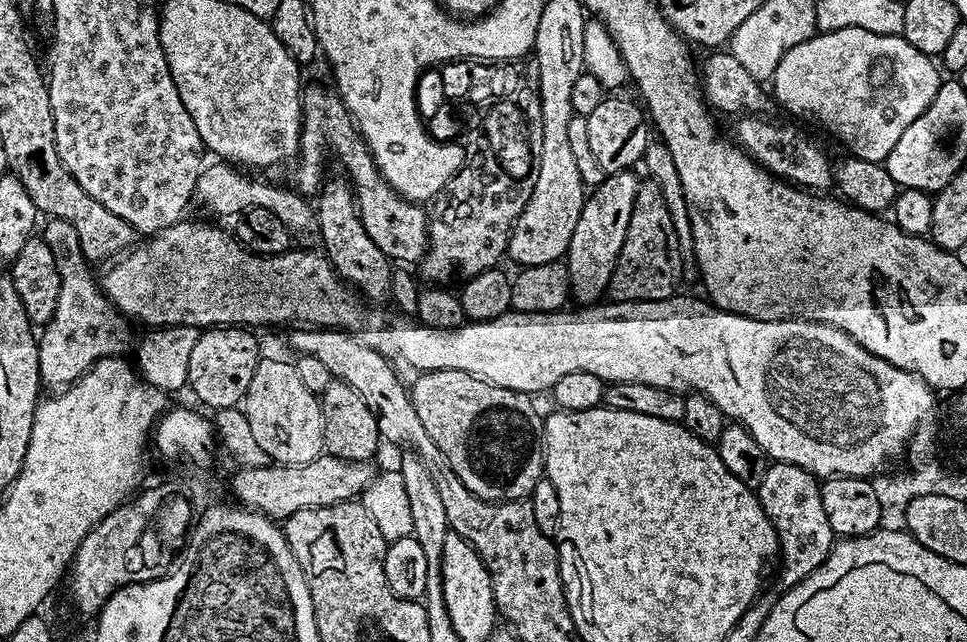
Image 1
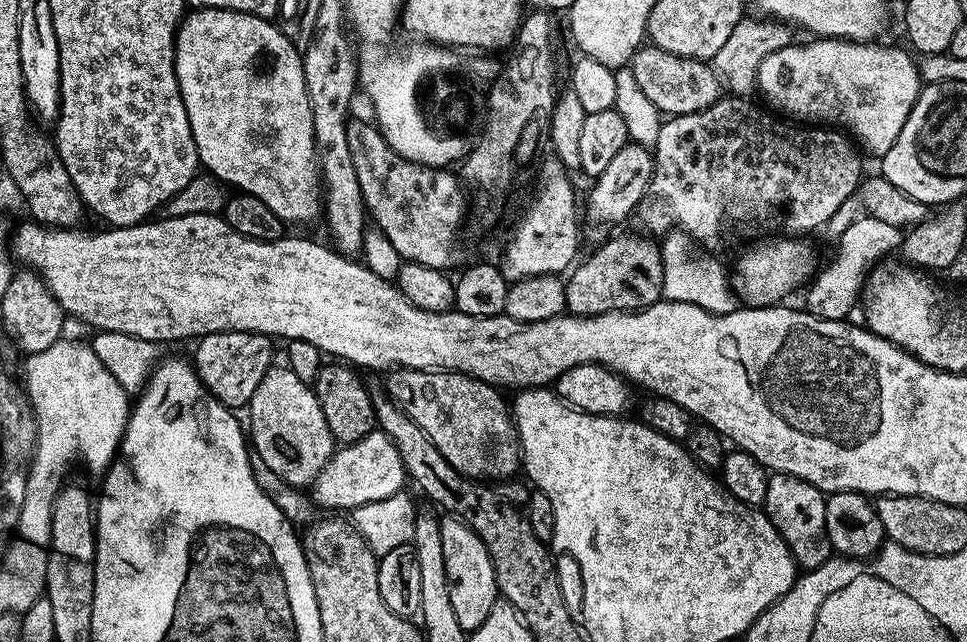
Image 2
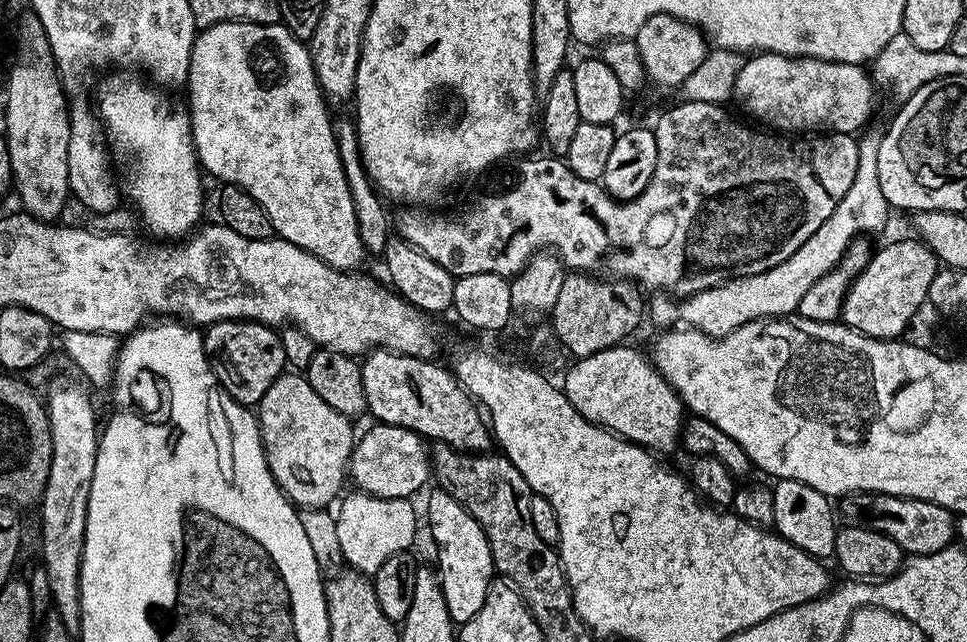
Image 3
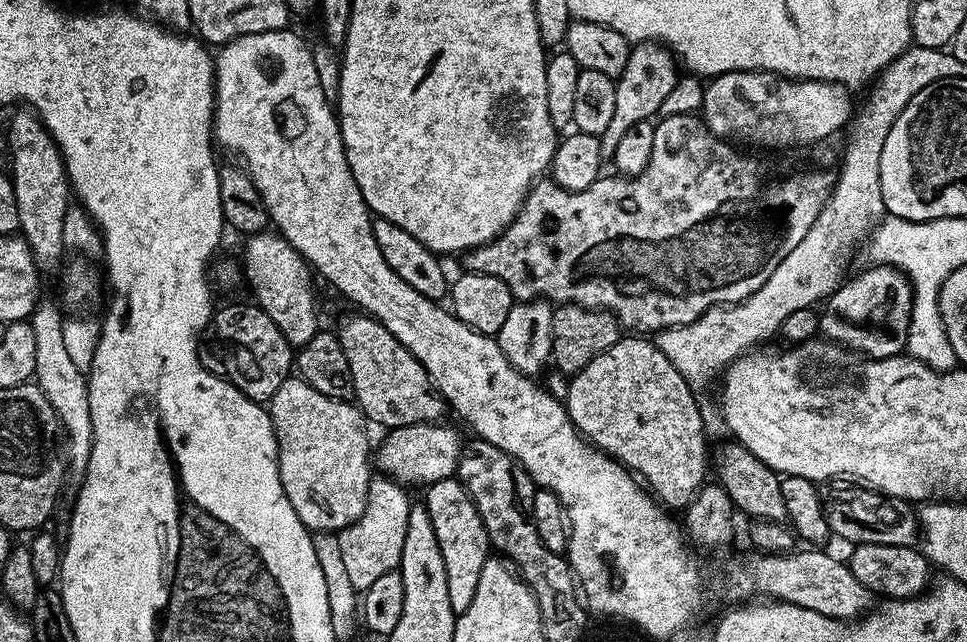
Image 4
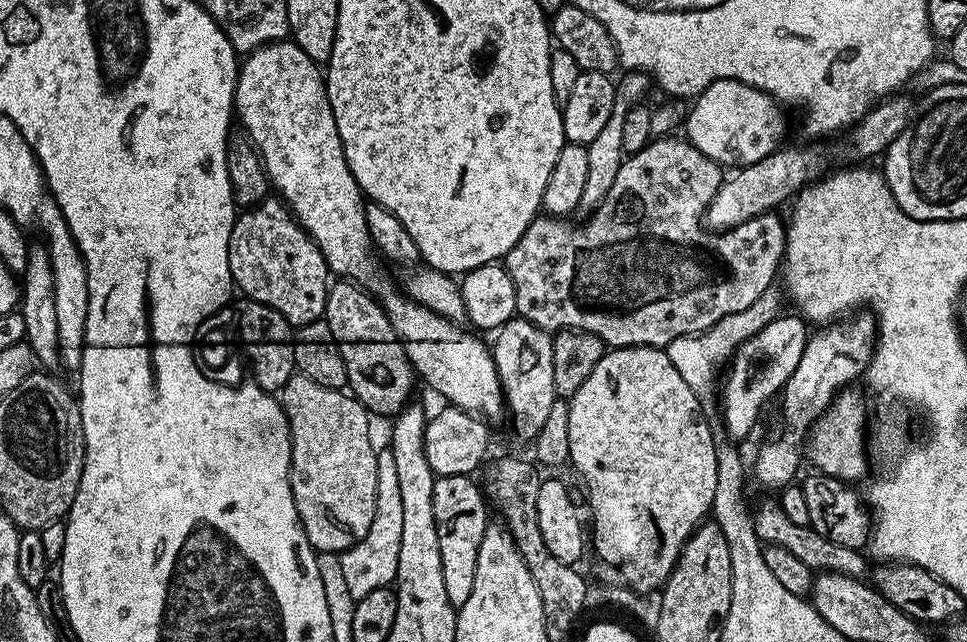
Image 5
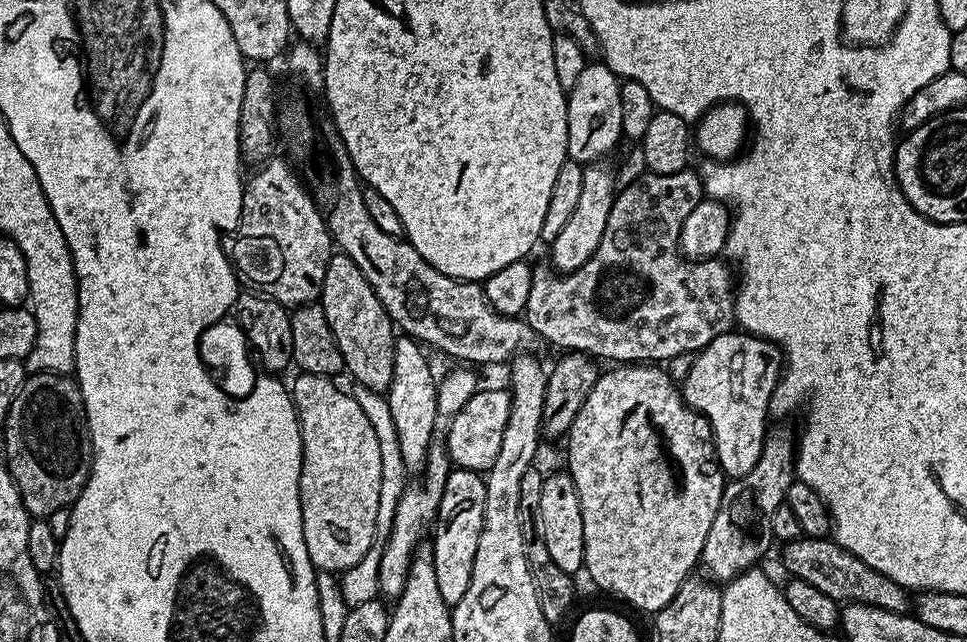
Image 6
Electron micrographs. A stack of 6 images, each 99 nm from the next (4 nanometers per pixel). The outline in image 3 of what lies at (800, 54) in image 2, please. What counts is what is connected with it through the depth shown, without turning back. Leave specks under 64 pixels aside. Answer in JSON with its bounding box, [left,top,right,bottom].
[732,51,876,134]

